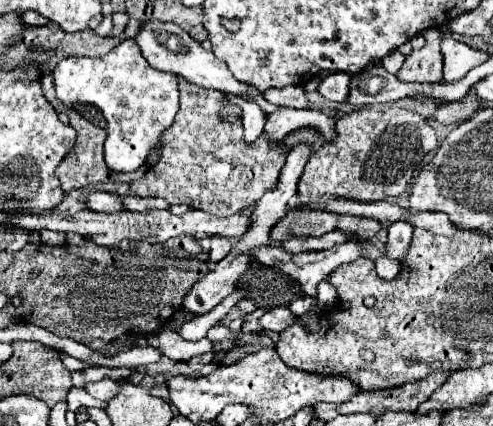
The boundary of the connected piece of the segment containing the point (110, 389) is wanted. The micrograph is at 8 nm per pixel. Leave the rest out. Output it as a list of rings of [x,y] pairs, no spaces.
[[[101,380],[101,382],[87,382],[83,388],[87,394],[91,394],[97,400],[109,400],[119,390],[119,382],[115,380]]]

